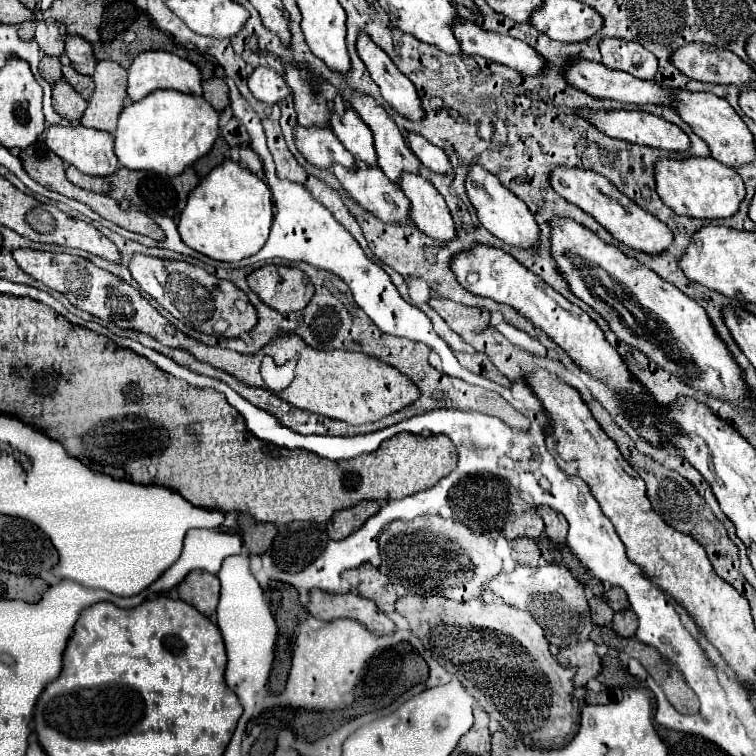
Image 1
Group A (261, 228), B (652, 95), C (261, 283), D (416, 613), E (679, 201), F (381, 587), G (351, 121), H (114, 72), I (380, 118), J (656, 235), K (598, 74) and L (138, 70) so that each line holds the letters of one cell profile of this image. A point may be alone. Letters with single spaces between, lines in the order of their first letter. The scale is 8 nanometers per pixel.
A
B K
C
D
E
F
G
H
I
J
L

